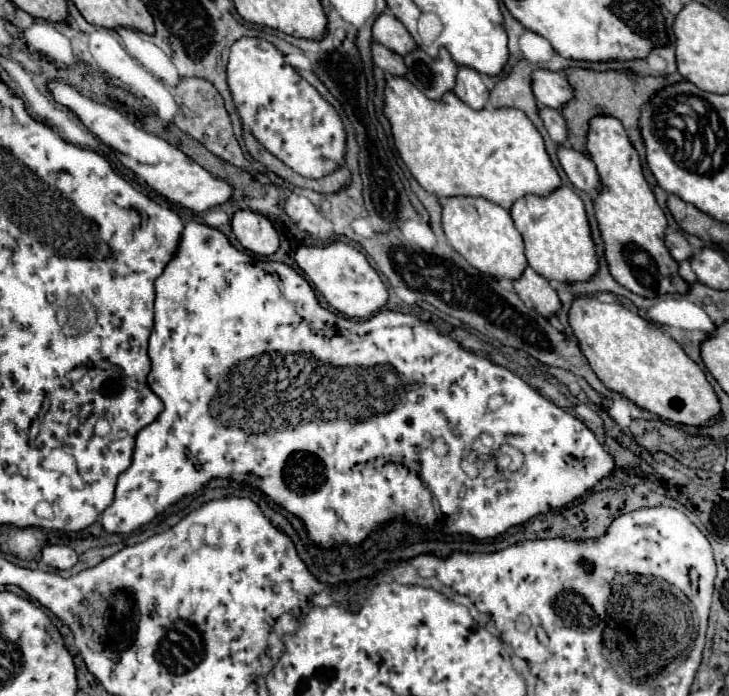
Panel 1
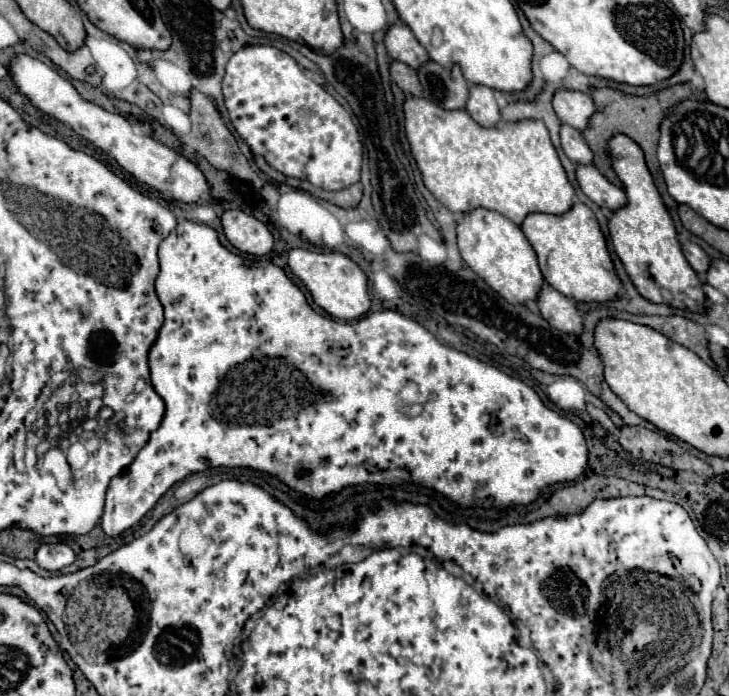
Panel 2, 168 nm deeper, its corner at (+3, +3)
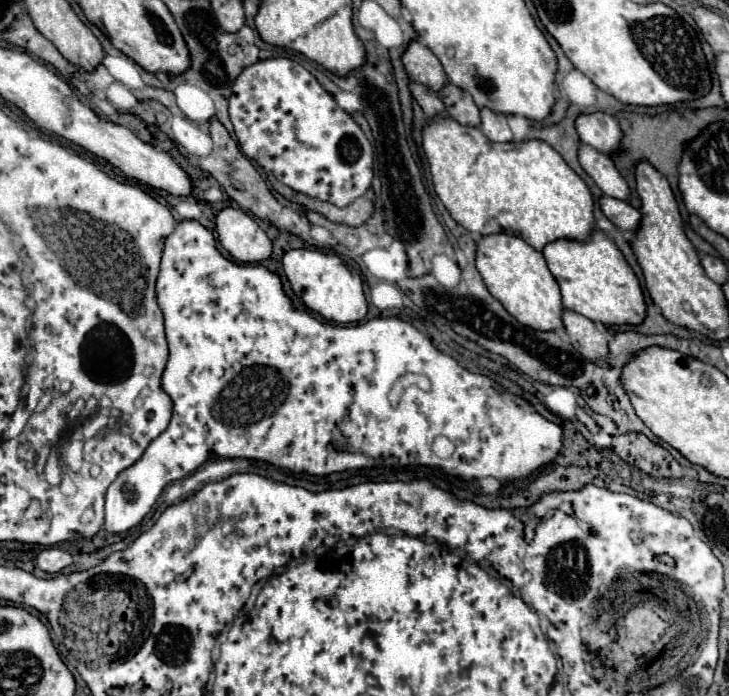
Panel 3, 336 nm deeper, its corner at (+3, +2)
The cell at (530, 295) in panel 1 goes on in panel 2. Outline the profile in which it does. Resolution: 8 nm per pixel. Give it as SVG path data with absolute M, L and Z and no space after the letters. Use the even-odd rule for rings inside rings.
M545 286L537 300L541 316L561 332L581 336L583 334L583 316L579 314L573 300L559 294L551 286Z

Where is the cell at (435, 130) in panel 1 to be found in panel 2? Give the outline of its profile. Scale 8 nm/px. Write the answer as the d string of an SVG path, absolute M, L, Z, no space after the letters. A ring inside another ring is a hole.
M409 96L405 100L405 134L411 144L413 158L421 170L423 184L427 190L451 212L467 214L475 208L487 208L503 214L517 226L529 214L565 214L575 204L575 188L571 186L563 164L557 156L557 150L551 144L549 132L539 120L523 120L519 124L499 122L495 128L483 128L467 116L467 112L443 112L437 104L431 104L425 98Z

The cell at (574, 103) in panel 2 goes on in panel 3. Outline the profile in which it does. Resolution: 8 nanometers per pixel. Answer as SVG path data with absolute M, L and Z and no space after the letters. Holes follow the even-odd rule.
M605 111L579 115L575 119L575 129L579 133L581 143L591 145L593 149L605 155L613 155L621 139L621 129L619 129L617 119Z

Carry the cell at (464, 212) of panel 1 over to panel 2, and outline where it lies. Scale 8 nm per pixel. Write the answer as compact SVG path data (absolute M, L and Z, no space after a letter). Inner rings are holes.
M477 208L469 214L463 214L463 220L457 224L457 242L463 260L497 296L513 306L537 302L539 292L545 286L545 278L539 270L533 246L517 224L511 224L511 220L499 212Z

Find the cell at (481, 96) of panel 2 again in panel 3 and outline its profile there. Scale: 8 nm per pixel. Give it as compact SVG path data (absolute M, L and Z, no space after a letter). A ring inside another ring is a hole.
M481 109L481 125L479 125L479 129L491 141L499 141L499 143L513 141L513 133L507 127L507 117L503 113L495 113L491 109Z

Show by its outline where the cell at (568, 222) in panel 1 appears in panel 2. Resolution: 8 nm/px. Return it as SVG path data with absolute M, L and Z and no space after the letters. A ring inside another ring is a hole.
M575 204L563 216L529 214L523 222L523 232L537 252L545 282L557 292L575 302L609 302L619 296L621 280L615 272L607 250L605 236L597 224L595 214L585 204Z

